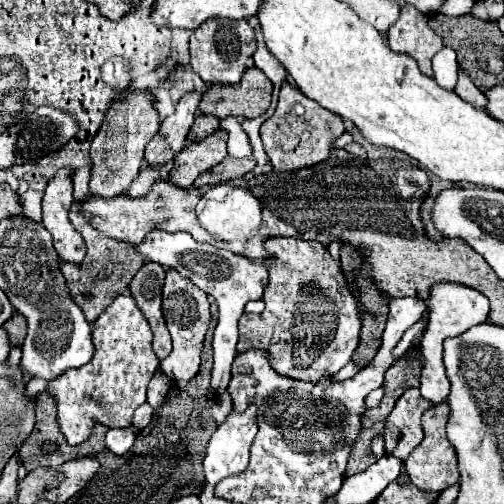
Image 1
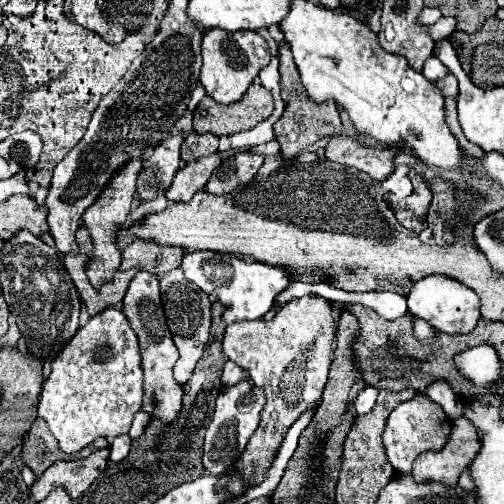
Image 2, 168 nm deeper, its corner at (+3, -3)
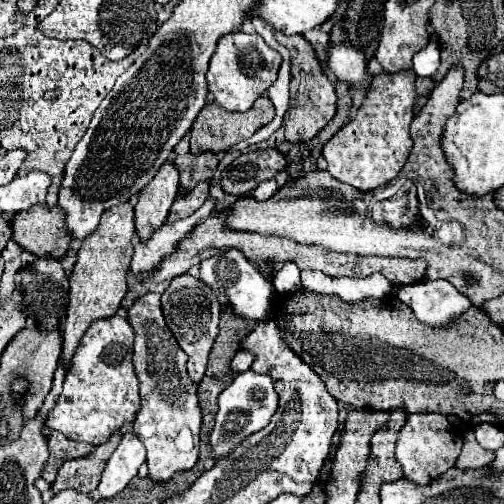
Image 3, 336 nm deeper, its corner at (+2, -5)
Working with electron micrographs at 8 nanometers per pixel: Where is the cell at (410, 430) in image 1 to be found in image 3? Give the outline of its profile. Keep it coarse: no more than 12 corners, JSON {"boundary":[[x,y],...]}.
{"boundary":[[410,413],[396,461],[416,485],[454,467],[462,431],[442,413]]}

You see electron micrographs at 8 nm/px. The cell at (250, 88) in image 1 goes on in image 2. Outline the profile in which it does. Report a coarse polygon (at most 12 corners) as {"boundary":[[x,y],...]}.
{"boundary":[[253,83],[241,101],[211,97],[193,111],[193,131],[215,137],[255,127],[273,113],[271,93]]}

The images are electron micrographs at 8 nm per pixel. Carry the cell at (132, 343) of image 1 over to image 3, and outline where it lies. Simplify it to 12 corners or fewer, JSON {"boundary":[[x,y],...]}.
{"boundary":[[120,315],[90,325],[46,417],[102,445],[136,421],[134,331]]}

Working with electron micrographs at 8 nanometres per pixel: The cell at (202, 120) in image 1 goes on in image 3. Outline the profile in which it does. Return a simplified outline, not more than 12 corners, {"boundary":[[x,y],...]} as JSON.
{"boundary":[[212,151],[174,159],[180,185],[192,189],[210,181],[218,167]]}

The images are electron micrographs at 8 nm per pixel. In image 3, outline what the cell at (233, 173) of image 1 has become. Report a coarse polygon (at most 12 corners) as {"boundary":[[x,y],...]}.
{"boundary":[[276,149],[236,157],[220,173],[224,193],[242,197],[274,177]]}

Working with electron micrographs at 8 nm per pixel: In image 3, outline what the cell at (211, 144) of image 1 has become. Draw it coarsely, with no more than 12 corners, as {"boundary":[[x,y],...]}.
{"boundary":[[210,183],[180,193],[168,221],[192,215],[208,199]]}

